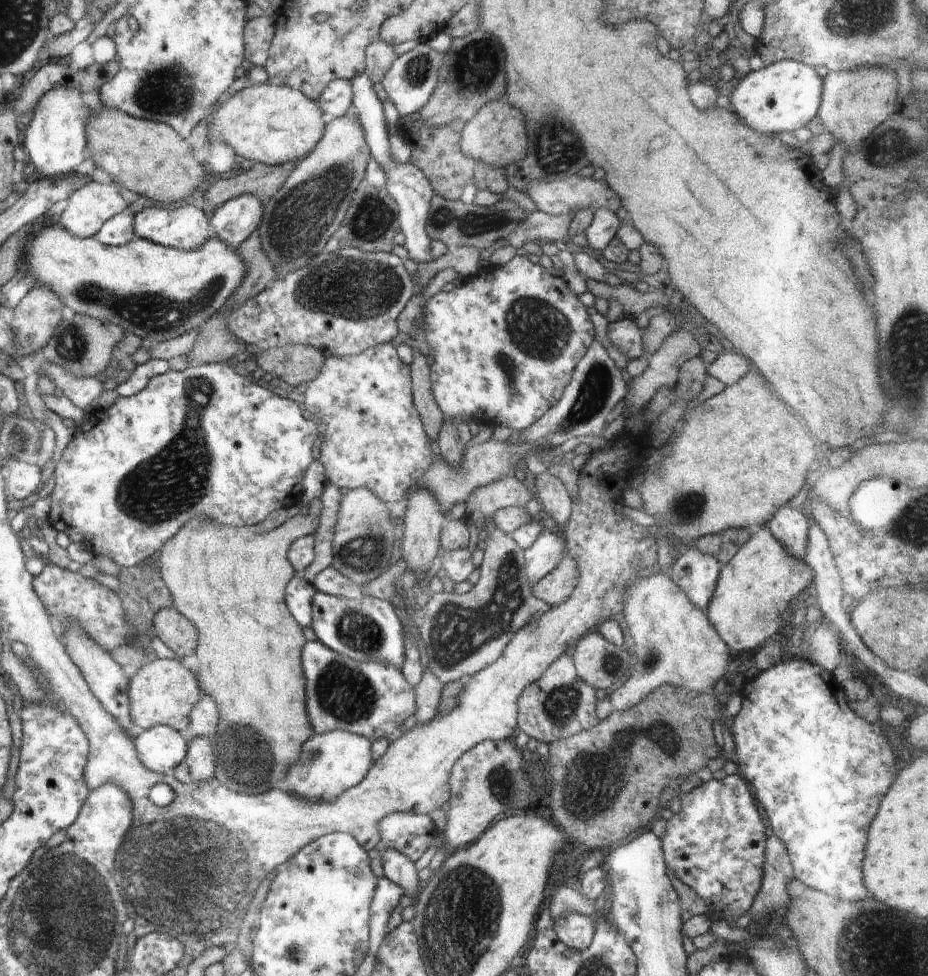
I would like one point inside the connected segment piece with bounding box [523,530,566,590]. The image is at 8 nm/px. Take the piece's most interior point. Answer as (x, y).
(544, 554)

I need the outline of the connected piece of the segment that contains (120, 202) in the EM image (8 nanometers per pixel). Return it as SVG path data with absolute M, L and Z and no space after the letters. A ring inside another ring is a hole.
M87 182L68 198L68 206L64 208L62 215L55 218L65 232L79 238L94 237L116 214L122 213L129 205L131 197L123 196L122 188L114 182L102 184L102 182Z

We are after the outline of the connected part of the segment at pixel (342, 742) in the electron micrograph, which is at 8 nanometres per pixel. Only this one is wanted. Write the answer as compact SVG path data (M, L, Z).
M332 730L312 736L304 742L298 761L288 770L285 780L279 783L292 795L309 801L333 801L343 791L358 785L366 777L374 760L371 752L372 740L348 733Z

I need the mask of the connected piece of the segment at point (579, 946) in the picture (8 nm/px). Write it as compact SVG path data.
M566 914L555 921L553 930L564 947L581 952L590 946L596 930L596 918L582 914Z

